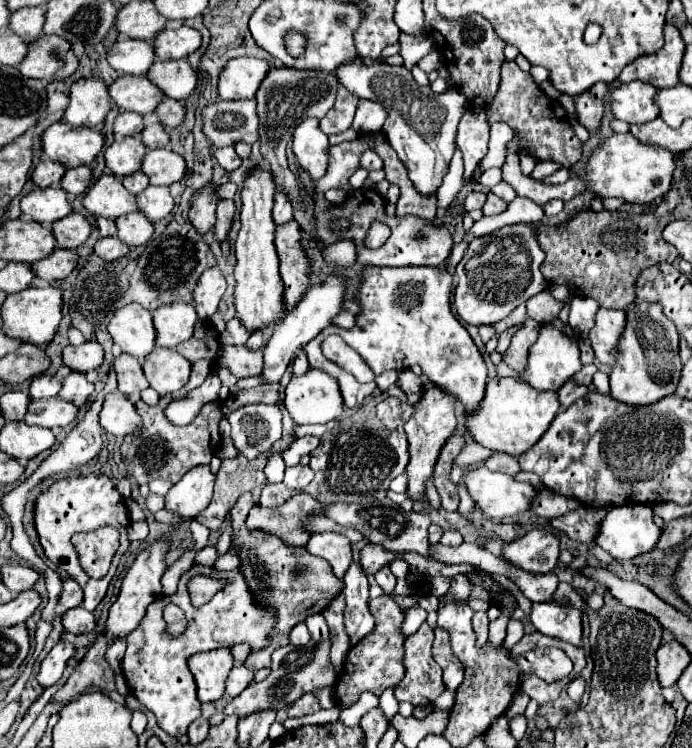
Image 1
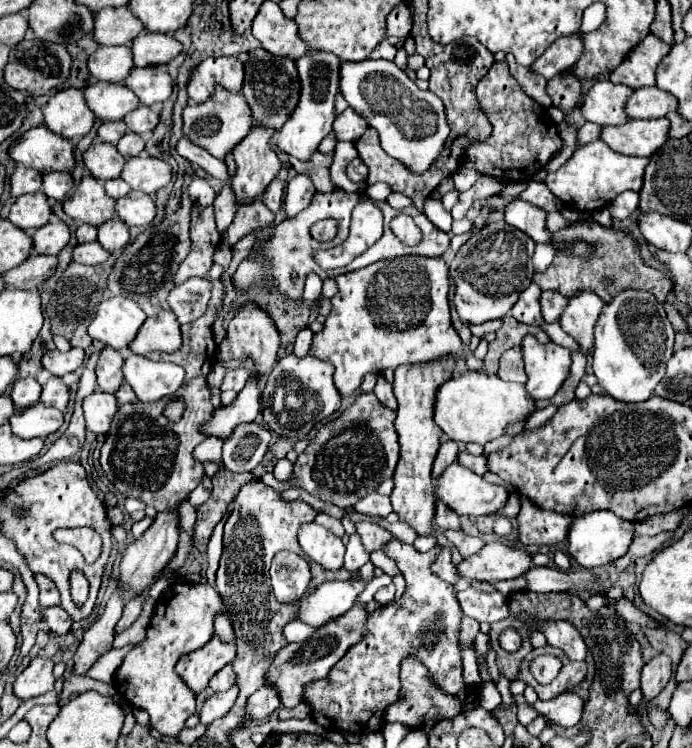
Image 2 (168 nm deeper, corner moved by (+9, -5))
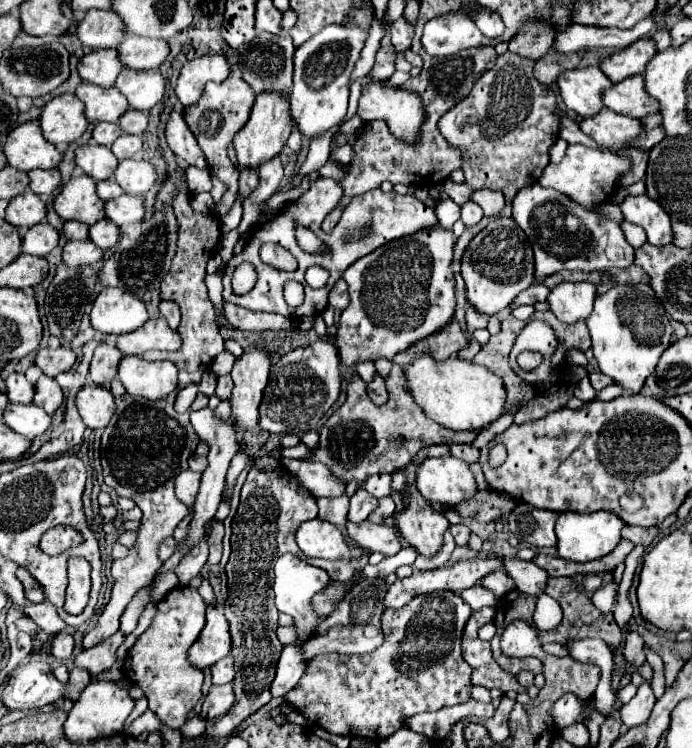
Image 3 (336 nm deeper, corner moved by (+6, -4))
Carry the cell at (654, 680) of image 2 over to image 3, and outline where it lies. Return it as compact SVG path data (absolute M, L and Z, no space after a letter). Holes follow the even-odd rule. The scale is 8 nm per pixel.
M643 683L639 689L637 689L637 695L625 703L621 707L621 721L627 725L627 727L637 727L637 725L643 725L649 715L651 715L651 709L655 705L655 695L651 691L651 685L649 683Z

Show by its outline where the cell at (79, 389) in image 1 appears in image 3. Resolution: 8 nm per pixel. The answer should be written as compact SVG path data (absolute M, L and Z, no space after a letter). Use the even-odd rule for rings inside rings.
M41 375L37 379L33 403L43 407L49 415L53 415L61 407L61 403L63 403L63 391L61 391L61 387L57 385L57 381L53 377Z

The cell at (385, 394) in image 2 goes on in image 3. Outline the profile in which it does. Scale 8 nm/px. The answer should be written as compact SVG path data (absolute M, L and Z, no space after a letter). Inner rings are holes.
M375 373L373 381L367 383L367 395L375 405L383 405L387 401L389 395L387 395L387 389L385 389L385 381L379 373Z

